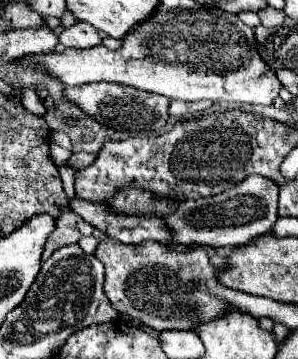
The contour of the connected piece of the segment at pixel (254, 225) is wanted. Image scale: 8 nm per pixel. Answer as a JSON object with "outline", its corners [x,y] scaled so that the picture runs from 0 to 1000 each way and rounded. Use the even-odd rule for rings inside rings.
{"outline":[[[829,487],[815,510],[715,543],[674,549],[661,560],[614,560],[587,593],[554,604],[554,621],[581,643],[581,677],[661,677],[701,688],[809,688],[869,655],[909,643],[930,616],[930,554],[936,521],[923,504],[869,487]]]}

